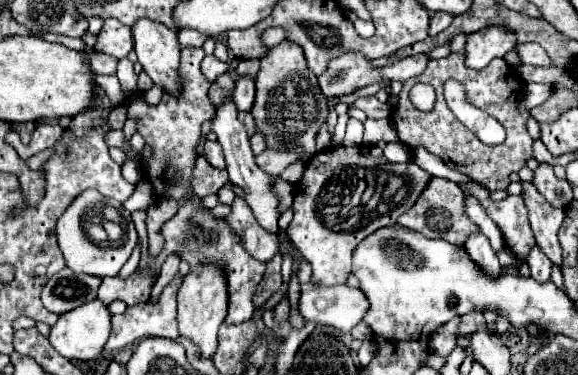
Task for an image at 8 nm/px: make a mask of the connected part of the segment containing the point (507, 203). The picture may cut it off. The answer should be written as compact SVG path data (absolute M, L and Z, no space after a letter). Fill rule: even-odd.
M460 184L460 186L482 202L488 216L500 228L506 248L510 248L516 256L526 258L526 254L534 246L534 234L530 230L526 206L524 206L522 198L520 196L508 196L506 200L490 202L488 190L484 190L484 186L480 186L480 184Z

